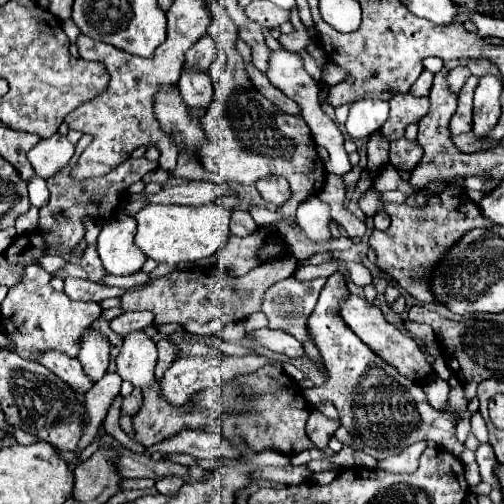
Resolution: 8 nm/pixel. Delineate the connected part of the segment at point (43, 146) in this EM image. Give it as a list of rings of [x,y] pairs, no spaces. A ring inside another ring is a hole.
[[[54,134],[52,138],[40,140],[28,152],[28,160],[30,160],[34,172],[42,180],[48,180],[50,176],[58,174],[70,162],[72,154],[74,154],[74,144],[70,144],[60,134]]]

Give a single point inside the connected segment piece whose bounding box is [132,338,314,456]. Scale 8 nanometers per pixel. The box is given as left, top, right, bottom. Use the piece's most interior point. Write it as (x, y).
(266, 409)

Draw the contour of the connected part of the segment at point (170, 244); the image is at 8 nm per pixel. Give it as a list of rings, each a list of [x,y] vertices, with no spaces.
[[[148,204],[136,216],[138,232],[136,232],[136,246],[152,260],[160,264],[184,264],[208,258],[222,250],[222,246],[230,238],[230,210],[206,204],[206,206],[162,206],[162,204]]]

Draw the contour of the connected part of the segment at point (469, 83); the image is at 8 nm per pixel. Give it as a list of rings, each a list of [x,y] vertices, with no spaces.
[[[470,76],[466,80],[466,84],[460,90],[460,100],[458,100],[458,108],[450,120],[450,134],[464,134],[472,130],[472,96],[474,90],[478,86],[478,78]]]

